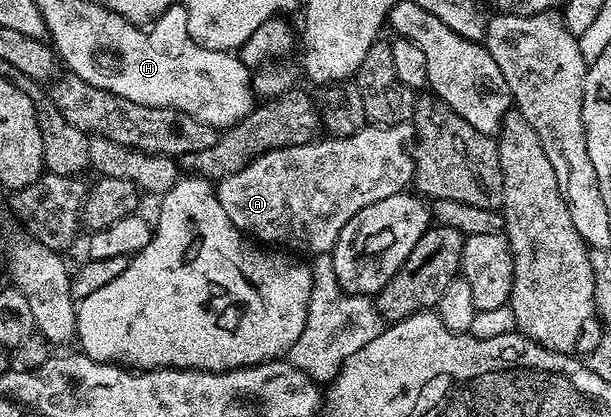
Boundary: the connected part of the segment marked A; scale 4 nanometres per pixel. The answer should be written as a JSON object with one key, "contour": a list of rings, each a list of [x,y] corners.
{"contour":[[[406,122],[396,126],[368,124],[344,138],[327,136],[309,144],[269,150],[258,154],[237,172],[218,179],[219,203],[236,228],[260,243],[291,252],[304,250],[307,256],[330,254],[337,244],[337,236],[341,236],[341,228],[345,228],[361,208],[377,204],[377,200],[385,200],[385,196],[404,193],[412,185],[415,160],[409,147],[414,137],[414,125]]]}

